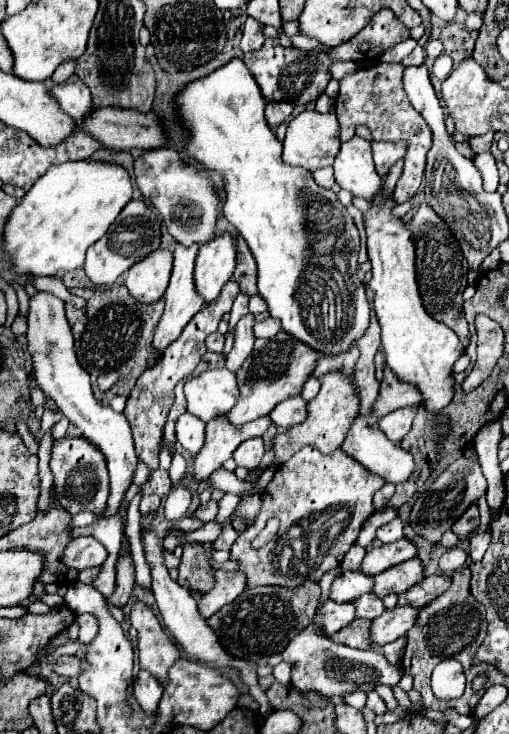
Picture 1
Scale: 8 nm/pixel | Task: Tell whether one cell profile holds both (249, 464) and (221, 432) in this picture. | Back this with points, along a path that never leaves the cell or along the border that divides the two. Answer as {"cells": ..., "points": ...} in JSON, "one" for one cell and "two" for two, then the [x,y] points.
{"cells":"two","points":[[233,457],[234,450],[236,450],[236,448],[238,448],[238,446],[240,446],[242,442],[245,442],[250,438],[262,437]]}

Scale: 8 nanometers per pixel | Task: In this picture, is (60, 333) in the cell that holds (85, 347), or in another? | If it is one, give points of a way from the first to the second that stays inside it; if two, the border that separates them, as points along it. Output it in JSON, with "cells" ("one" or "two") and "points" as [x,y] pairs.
{"cells":"two","points":[[65,302],[65,315],[72,329],[78,362],[80,362],[80,364],[89,372],[94,396],[102,404],[109,405]]}

